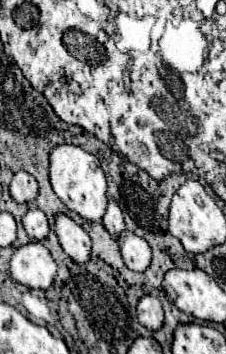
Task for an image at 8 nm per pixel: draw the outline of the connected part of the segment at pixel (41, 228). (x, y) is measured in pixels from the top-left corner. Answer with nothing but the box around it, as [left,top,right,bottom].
[21,207,49,241]

